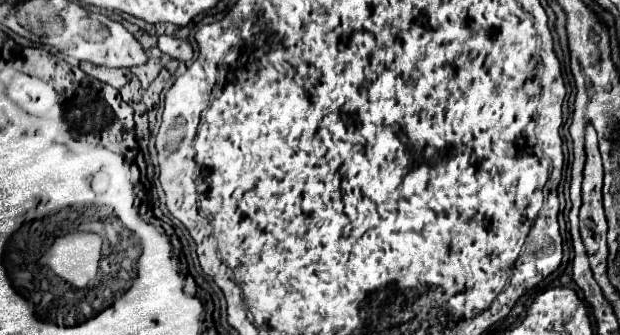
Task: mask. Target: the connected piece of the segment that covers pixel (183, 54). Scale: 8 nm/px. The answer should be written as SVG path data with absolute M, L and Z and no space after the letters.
M159 36L159 50L175 60L181 60L181 62L189 62L193 58L193 48L191 44L187 44L185 40L177 40L177 38L171 38L171 36Z

